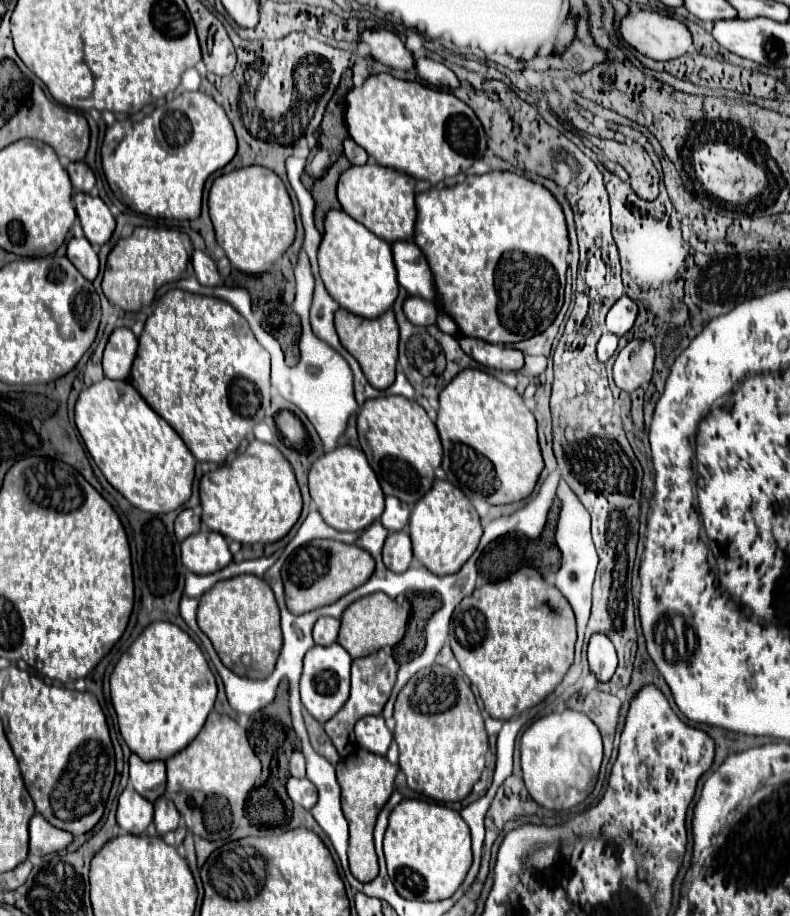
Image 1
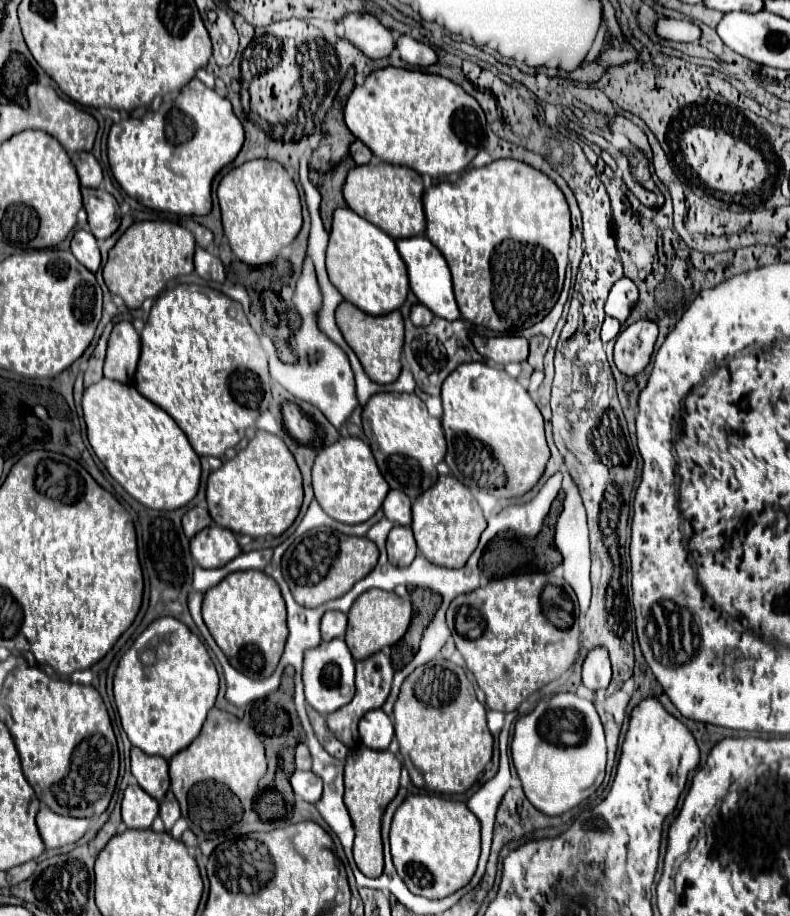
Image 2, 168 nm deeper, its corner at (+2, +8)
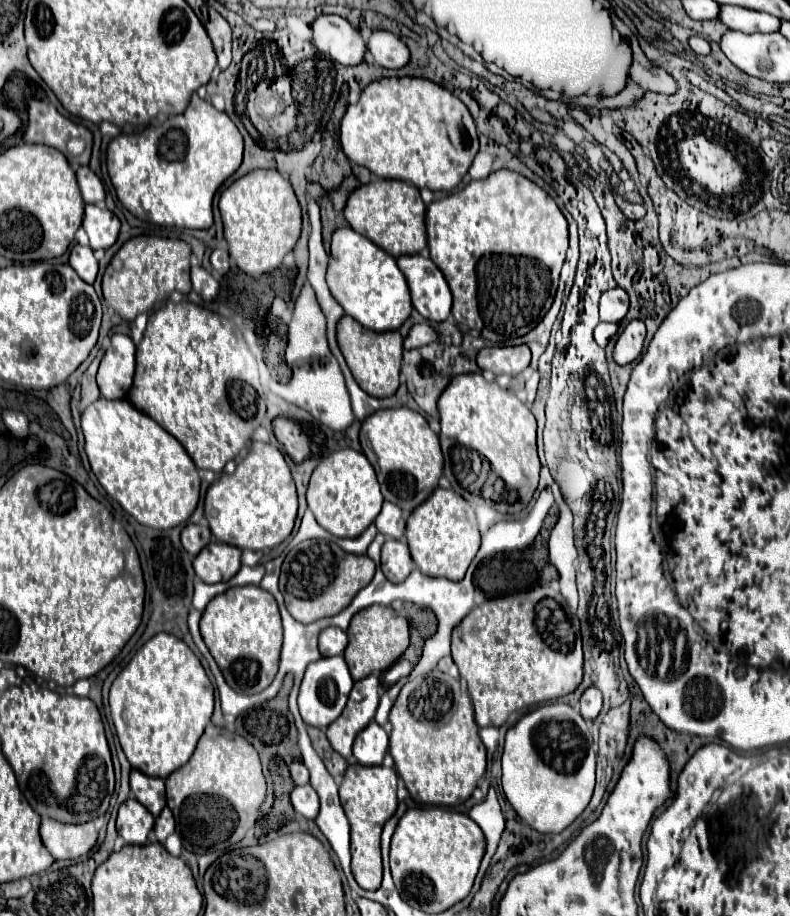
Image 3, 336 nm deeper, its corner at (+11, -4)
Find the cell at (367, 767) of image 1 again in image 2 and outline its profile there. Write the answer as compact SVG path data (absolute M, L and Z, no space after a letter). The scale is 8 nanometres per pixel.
M358 745L354 753L346 757L346 807L354 821L356 841L354 841L354 859L358 869L368 877L380 877L384 871L384 853L382 853L382 835L380 821L388 803L396 797L400 789L400 761L390 751L372 751L364 745Z

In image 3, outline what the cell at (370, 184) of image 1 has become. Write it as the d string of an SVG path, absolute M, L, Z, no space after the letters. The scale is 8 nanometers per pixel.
M375 179L357 187L345 205L345 219L351 229L359 231L393 257L415 255L427 245L425 235L425 203L419 189L397 179Z

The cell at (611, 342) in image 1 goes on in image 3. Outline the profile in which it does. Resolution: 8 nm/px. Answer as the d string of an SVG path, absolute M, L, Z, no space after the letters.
M599 323L599 325L595 327L595 341L597 341L597 345L599 345L599 347L605 347L615 333L617 333L617 325Z

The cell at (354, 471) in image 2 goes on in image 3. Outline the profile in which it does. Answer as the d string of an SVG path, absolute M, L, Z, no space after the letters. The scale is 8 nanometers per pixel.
M339 449L325 457L313 471L307 505L313 511L317 523L335 537L357 537L361 535L379 515L383 505L383 495L375 471L367 457L355 449Z

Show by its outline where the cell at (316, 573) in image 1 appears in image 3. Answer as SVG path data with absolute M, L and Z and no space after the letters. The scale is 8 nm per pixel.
M309 539L293 547L281 567L279 591L285 597L287 611L301 623L311 623L321 617L331 617L343 611L361 587L365 587L375 573L375 563L367 555L345 553L333 541Z

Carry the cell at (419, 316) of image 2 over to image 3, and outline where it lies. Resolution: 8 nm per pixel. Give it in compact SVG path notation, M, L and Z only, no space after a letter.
M419 323L419 325L413 325L409 329L409 335L405 337L405 349L415 349L415 347L423 347L431 341L435 341L437 335L435 331L427 325L427 323Z

